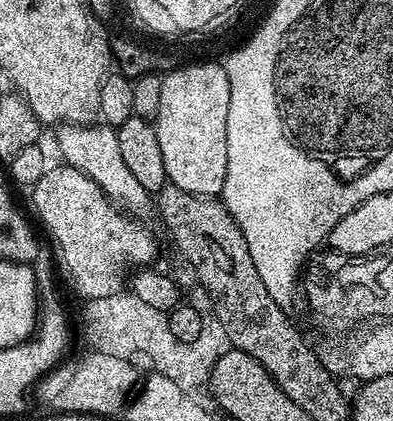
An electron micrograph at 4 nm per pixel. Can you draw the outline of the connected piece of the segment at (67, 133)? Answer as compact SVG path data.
M64 124L57 129L56 142L67 165L84 172L109 196L110 200L131 217L145 218L154 210L151 191L141 187L121 157L117 131L105 124Z

